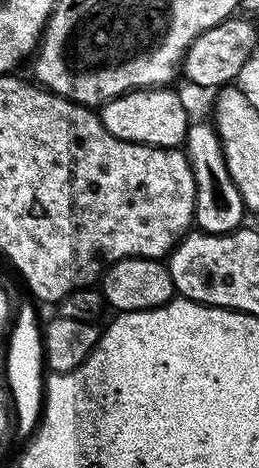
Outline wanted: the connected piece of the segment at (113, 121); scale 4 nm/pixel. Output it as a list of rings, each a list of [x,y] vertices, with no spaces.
[[[169,87],[133,89],[118,97],[111,97],[100,106],[99,116],[103,127],[115,135],[115,139],[130,141],[136,145],[154,145],[160,149],[176,149],[184,146],[191,124],[189,113],[181,97]]]

